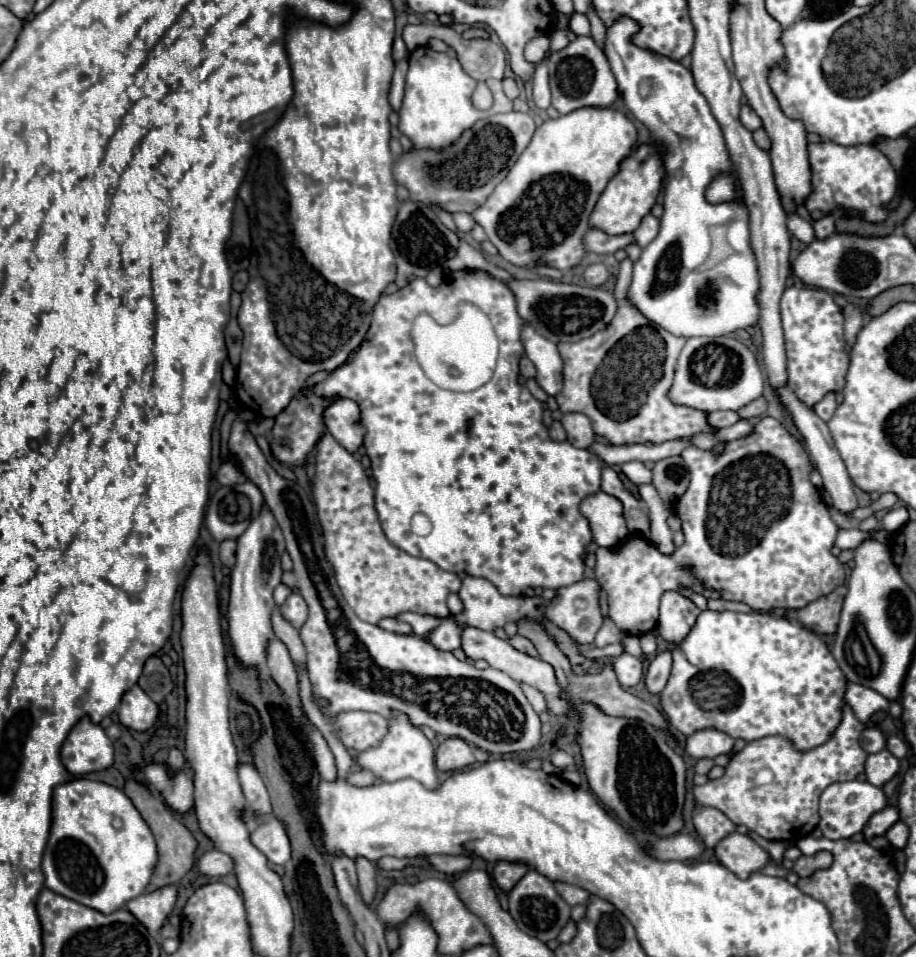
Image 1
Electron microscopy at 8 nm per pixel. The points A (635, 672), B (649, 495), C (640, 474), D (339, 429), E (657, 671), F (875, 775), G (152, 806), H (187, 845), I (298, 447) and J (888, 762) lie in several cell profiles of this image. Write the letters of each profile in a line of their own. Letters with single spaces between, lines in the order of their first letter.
A
B
C
D
E
F J
G H
I

